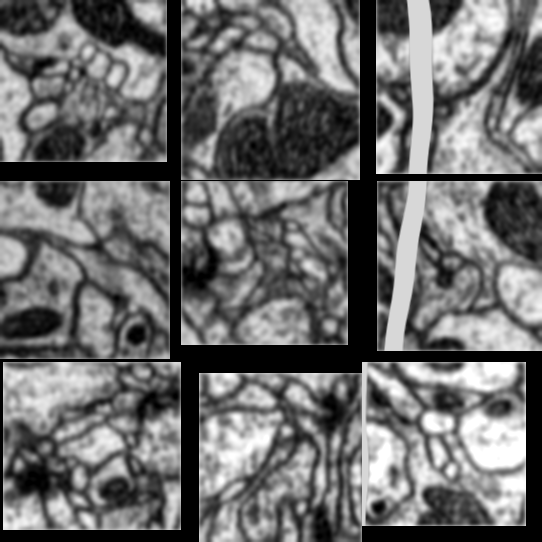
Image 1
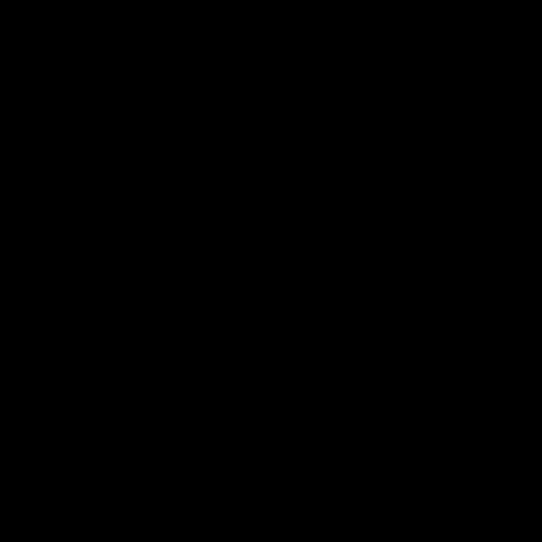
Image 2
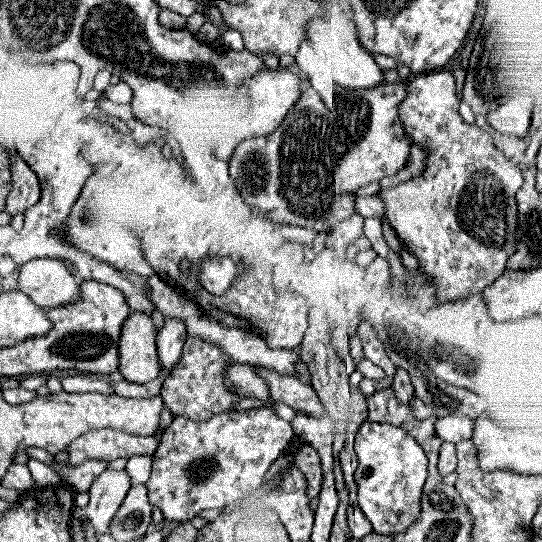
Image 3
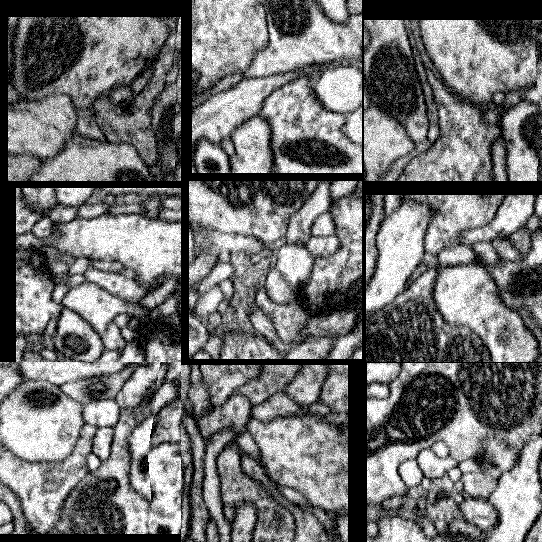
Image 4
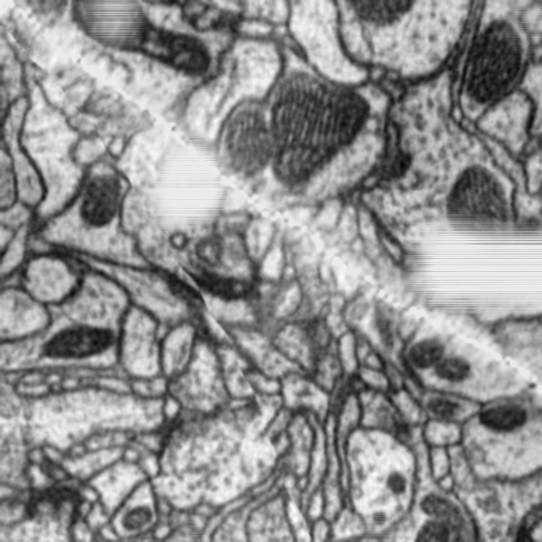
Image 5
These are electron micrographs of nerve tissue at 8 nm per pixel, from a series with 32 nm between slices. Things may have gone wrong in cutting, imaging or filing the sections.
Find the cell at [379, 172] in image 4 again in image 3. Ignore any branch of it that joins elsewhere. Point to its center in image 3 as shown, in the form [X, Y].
[513, 119]

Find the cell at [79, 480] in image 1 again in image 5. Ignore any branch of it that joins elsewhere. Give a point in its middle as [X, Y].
[98, 517]

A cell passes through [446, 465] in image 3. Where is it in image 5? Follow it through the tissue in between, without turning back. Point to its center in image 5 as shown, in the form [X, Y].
[439, 455]

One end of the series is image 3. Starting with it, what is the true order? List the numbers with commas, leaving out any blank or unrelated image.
3, 5, 4, 1

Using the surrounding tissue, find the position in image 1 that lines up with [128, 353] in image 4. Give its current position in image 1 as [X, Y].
[62, 497]

